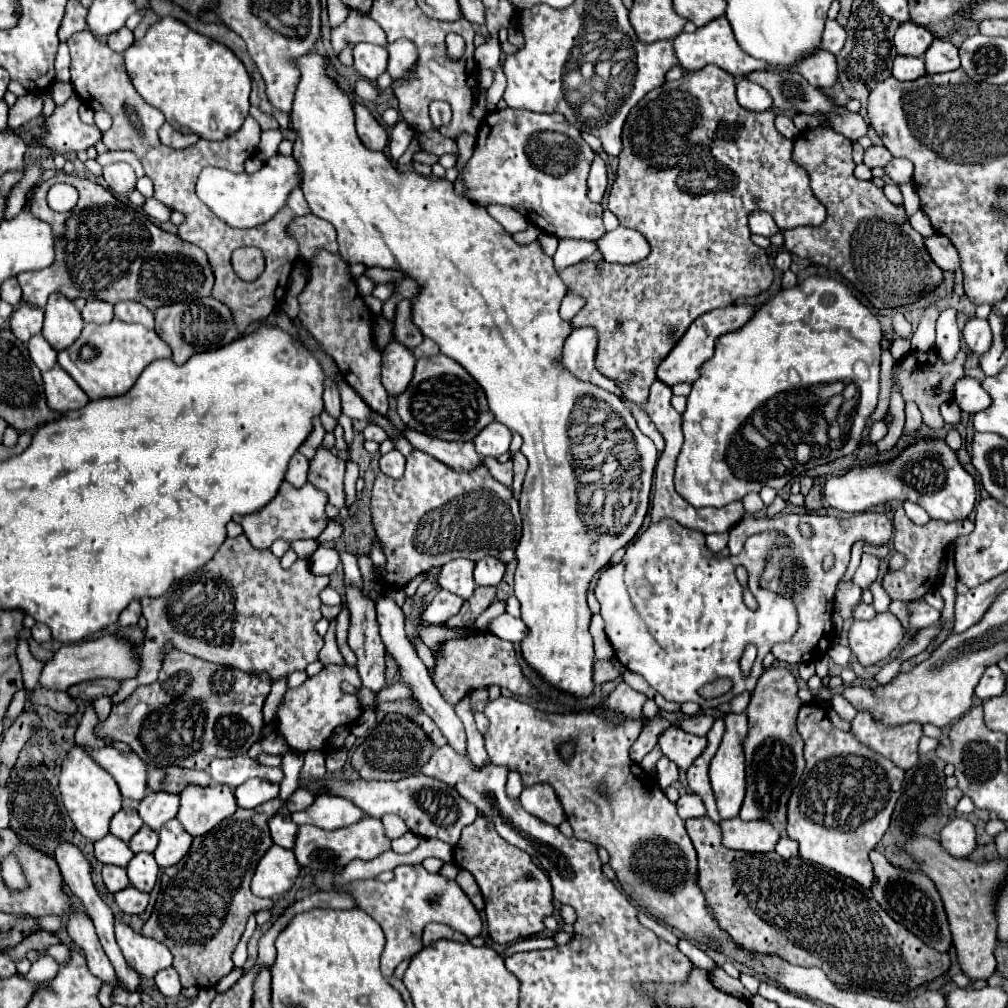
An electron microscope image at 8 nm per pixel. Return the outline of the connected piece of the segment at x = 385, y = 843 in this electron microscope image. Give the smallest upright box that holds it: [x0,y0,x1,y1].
[294,816,390,870]

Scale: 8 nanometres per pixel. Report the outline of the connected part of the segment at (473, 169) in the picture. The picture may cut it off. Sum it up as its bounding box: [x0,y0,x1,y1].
[464,108,606,240]

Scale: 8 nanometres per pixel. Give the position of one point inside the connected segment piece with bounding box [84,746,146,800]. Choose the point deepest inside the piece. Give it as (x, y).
(128, 770)

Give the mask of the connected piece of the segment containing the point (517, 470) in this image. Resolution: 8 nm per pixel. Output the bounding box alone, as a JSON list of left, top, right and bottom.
[512,452,528,498]

